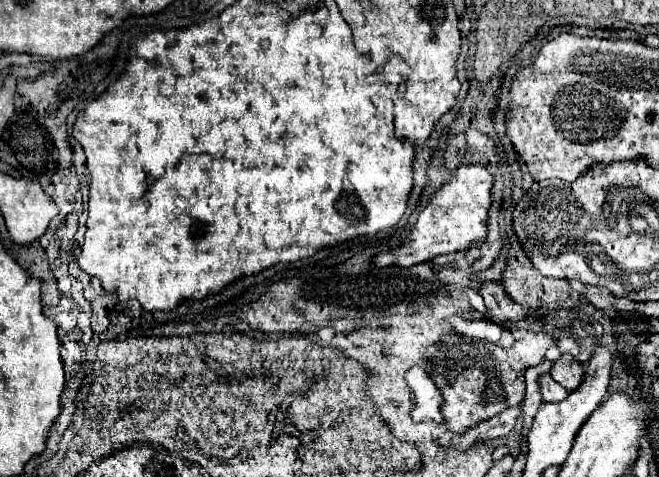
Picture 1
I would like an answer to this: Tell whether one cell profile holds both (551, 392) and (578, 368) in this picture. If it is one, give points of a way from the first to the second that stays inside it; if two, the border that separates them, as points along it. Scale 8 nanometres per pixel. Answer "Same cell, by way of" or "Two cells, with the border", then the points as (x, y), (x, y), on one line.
Two cells, with the border (549, 373), (554, 381), (557, 381), (569, 392)

